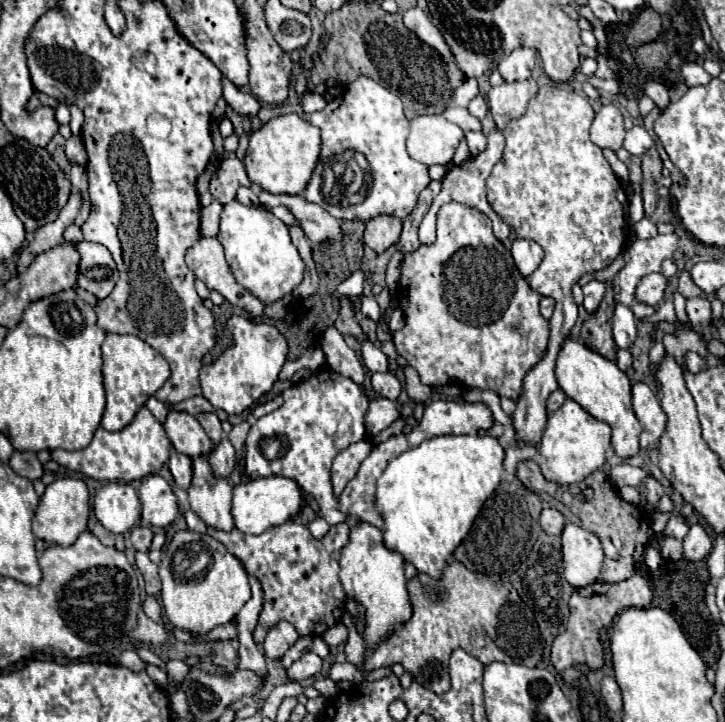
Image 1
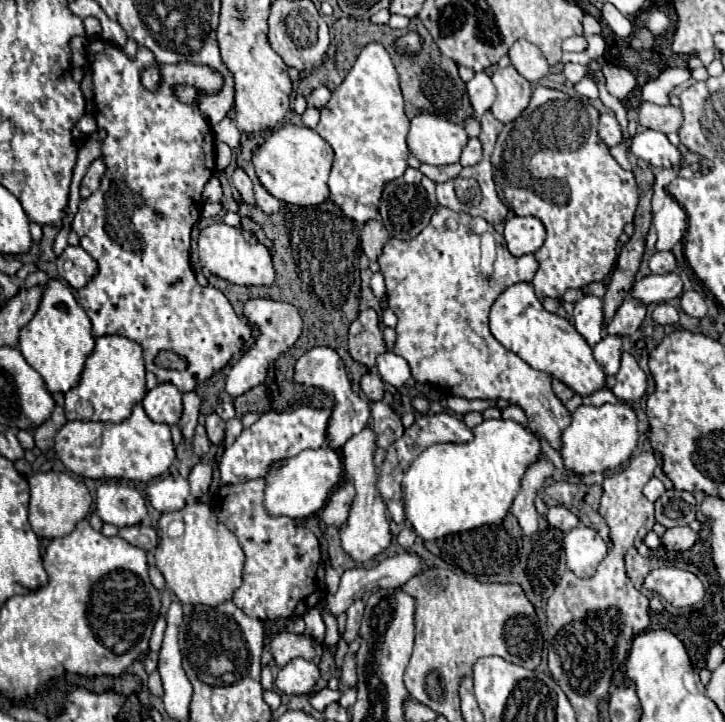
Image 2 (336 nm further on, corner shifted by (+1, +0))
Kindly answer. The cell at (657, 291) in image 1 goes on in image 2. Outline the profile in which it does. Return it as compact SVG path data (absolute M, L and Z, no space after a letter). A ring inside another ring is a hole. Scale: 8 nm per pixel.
M655 252L649 258L649 268L651 268L653 274L669 274L677 268L675 256L671 252Z

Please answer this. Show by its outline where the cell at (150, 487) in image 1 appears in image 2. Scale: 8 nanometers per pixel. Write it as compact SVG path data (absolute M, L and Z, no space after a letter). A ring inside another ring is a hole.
M163 476L159 480L155 480L151 486L147 486L147 498L149 504L157 510L157 512L175 512L175 510L183 510L185 500L189 496L189 484L185 478L181 476Z

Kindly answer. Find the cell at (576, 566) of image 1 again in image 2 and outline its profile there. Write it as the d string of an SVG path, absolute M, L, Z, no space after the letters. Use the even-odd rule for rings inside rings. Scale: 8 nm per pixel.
M579 524L564 535L563 551L569 570L579 578L589 578L607 556L607 544L593 528Z

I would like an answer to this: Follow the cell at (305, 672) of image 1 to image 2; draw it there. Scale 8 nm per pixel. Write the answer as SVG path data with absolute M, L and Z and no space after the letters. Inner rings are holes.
M295 658L279 670L275 686L285 694L307 694L317 680L319 680L317 664L303 658Z

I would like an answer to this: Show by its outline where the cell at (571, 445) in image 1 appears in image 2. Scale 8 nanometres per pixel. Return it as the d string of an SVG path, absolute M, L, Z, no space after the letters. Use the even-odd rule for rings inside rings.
M605 404L601 408L579 406L571 414L571 424L561 434L559 454L565 468L575 476L607 472L631 458L637 448L637 436L637 416L629 404Z

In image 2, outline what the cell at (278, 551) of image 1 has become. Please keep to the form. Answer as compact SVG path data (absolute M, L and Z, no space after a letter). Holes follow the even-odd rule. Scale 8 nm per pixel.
M263 478L221 486L211 504L217 520L237 536L245 552L243 584L233 594L233 604L263 622L299 618L327 594L319 540L309 528L297 526L291 518L271 518L263 508L263 486Z

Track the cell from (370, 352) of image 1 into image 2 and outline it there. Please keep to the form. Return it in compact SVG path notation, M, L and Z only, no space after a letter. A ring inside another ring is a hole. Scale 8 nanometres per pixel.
M383 352L377 356L377 370L381 378L393 386L405 386L413 380L407 362L393 352Z

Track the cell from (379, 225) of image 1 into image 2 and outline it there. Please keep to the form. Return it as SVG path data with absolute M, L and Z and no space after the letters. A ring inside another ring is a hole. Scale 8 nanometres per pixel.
M369 220L361 230L361 246L369 260L377 260L383 252L383 244L387 244L389 232L379 220Z

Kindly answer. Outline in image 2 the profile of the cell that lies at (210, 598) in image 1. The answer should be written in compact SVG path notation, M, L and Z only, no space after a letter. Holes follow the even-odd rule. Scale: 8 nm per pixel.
M197 502L179 512L161 514L159 530L161 538L155 552L155 564L167 582L167 590L171 590L181 604L217 606L233 598L235 590L243 584L245 554L237 536L215 520L215 514L209 506ZM175 518L185 522L185 534L171 540L167 536L167 526Z

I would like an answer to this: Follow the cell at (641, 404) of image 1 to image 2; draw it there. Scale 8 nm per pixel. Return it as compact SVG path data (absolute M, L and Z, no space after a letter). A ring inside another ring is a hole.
M623 352L621 368L617 372L617 382L613 386L613 394L623 402L637 402L647 392L647 374L639 368L637 360Z

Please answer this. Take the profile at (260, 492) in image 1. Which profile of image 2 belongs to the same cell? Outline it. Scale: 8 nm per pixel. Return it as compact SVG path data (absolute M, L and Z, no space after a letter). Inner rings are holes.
M319 448L319 450L303 450L301 454L283 460L281 466L273 468L265 478L263 504L269 516L287 516L293 520L303 520L317 510L323 508L331 490L341 482L343 470L341 460L335 450Z

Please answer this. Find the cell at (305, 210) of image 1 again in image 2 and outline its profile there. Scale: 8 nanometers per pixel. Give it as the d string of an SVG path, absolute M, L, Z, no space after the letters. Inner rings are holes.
M255 184L255 198L257 198L257 206L265 212L265 214L275 214L279 212L279 208L283 206L275 196L271 196L261 184Z

